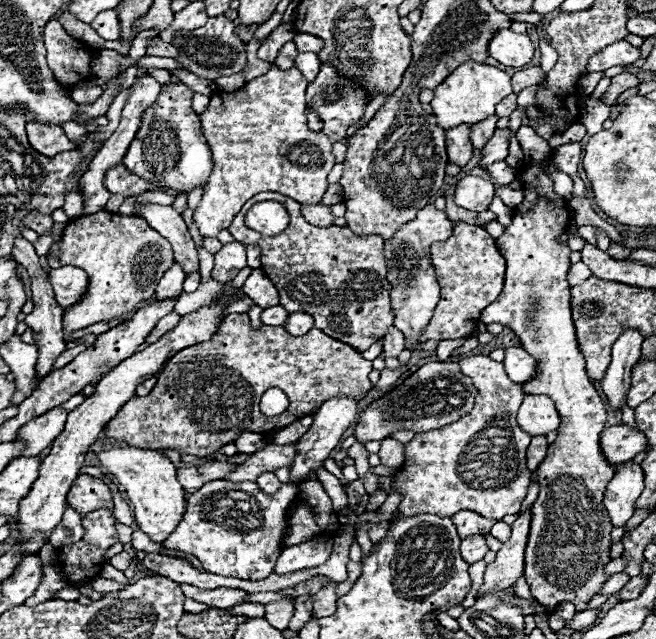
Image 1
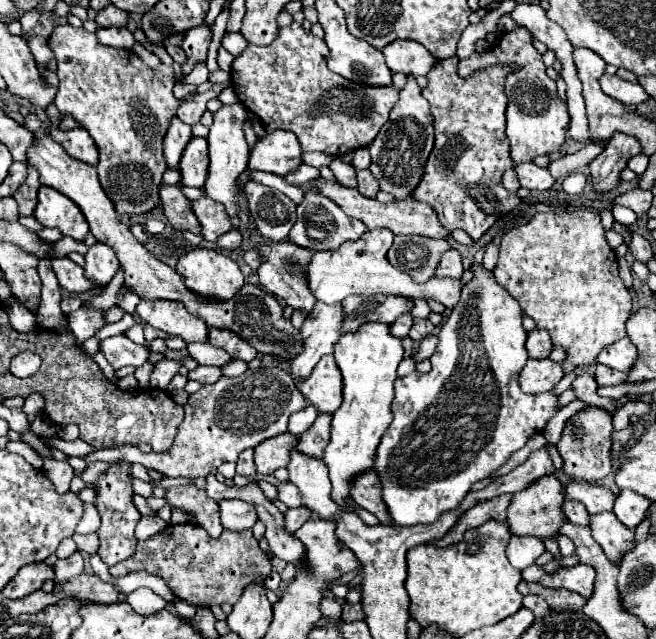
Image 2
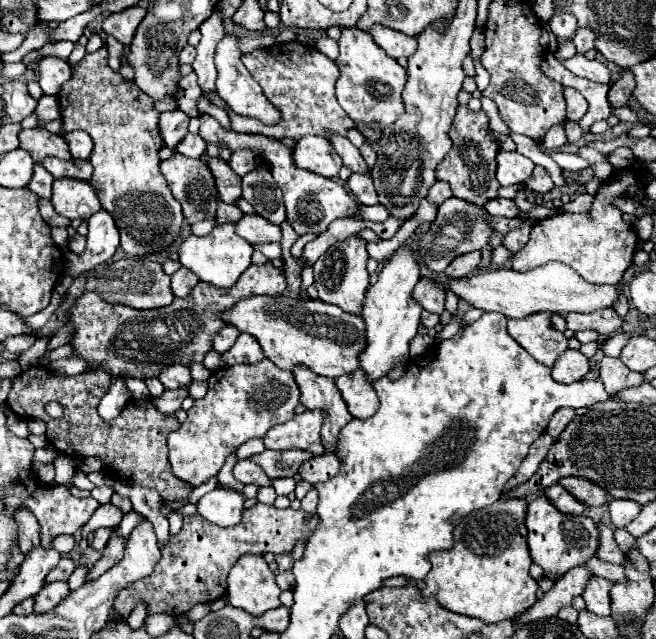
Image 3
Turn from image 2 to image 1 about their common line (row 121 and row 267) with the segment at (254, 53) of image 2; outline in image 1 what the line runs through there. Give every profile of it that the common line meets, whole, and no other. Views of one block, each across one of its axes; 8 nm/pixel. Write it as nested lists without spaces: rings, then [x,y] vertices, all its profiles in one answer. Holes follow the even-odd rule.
[[[276,192],[256,194],[250,202],[262,202],[262,200],[278,200],[278,202],[282,202],[282,204],[286,206],[286,210],[290,212],[290,226],[288,226],[280,236],[260,236],[260,234],[256,234],[256,232],[250,232],[250,240],[246,238],[246,242],[258,244],[258,248],[260,248],[260,258],[262,258],[262,262],[260,262],[260,264],[262,264],[262,270],[264,270],[264,274],[274,282],[274,286],[278,288],[278,292],[280,292],[280,304],[282,304],[284,308],[292,310],[292,312],[306,312],[306,314],[314,316],[314,328],[322,330],[324,334],[328,334],[328,336],[332,336],[332,338],[336,338],[336,340],[340,340],[340,342],[344,342],[344,344],[350,344],[352,348],[356,348],[356,350],[360,350],[360,352],[368,350],[374,342],[378,342],[380,338],[384,338],[386,330],[394,324],[394,310],[392,310],[392,304],[390,304],[390,290],[392,290],[392,286],[390,286],[390,282],[386,280],[388,268],[386,268],[386,260],[384,260],[384,252],[382,252],[382,246],[384,246],[384,244],[380,242],[380,238],[376,238],[376,236],[356,238],[348,228],[340,228],[340,226],[328,226],[328,228],[312,226],[312,224],[308,224],[308,222],[302,218],[302,214],[300,214],[300,204],[298,204],[296,200],[292,200],[292,198],[288,198],[288,196],[282,196],[282,194],[276,194]]]

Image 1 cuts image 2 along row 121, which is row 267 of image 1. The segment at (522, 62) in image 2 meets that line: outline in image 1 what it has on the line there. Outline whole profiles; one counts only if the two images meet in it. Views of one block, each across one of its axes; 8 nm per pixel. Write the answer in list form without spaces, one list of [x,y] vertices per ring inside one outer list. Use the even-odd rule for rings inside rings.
[[[552,150],[552,154],[550,154],[546,160],[542,160],[542,162],[520,164],[518,176],[520,176],[520,180],[522,180],[522,184],[524,184],[524,200],[522,200],[522,204],[518,204],[518,206],[514,208],[512,224],[510,224],[510,226],[504,230],[504,234],[496,240],[500,254],[506,258],[504,290],[502,290],[500,298],[498,298],[496,302],[492,302],[488,308],[484,308],[484,312],[480,314],[480,322],[484,322],[484,324],[498,322],[498,324],[510,328],[510,330],[520,338],[522,348],[538,362],[538,372],[536,372],[536,376],[522,384],[522,392],[524,392],[524,394],[544,394],[544,396],[552,398],[552,402],[554,402],[554,406],[556,406],[556,410],[558,410],[558,414],[560,414],[560,418],[562,418],[562,426],[558,428],[558,438],[556,438],[554,444],[550,444],[544,462],[542,462],[542,464],[538,466],[538,470],[536,470],[536,480],[540,482],[540,494],[538,494],[538,498],[536,498],[536,502],[534,502],[534,506],[532,506],[532,526],[530,526],[530,538],[528,538],[528,544],[526,544],[526,570],[524,570],[524,578],[526,578],[526,582],[528,582],[528,586],[530,586],[530,590],[532,590],[532,596],[534,596],[540,604],[548,606],[550,612],[552,612],[560,602],[564,602],[564,600],[572,600],[572,602],[576,604],[576,610],[582,610],[582,608],[586,606],[586,602],[602,588],[602,584],[604,584],[606,578],[608,578],[608,576],[604,574],[604,566],[610,562],[610,532],[612,532],[612,524],[610,524],[608,512],[604,510],[602,498],[604,498],[604,490],[606,490],[608,482],[612,480],[612,476],[614,476],[614,472],[616,472],[614,466],[610,466],[610,464],[606,462],[606,458],[604,458],[604,454],[602,454],[602,448],[600,448],[600,434],[602,434],[602,430],[604,430],[604,424],[606,424],[606,416],[608,416],[608,414],[606,414],[606,408],[604,408],[604,402],[602,402],[600,394],[594,390],[592,382],[590,382],[588,376],[586,376],[586,370],[584,370],[584,356],[580,354],[580,348],[576,346],[576,334],[574,334],[574,330],[572,330],[570,294],[568,294],[570,284],[568,284],[568,280],[566,280],[566,274],[568,274],[568,270],[570,270],[570,248],[558,240],[562,234],[566,234],[566,226],[570,224],[570,210],[568,210],[568,204],[554,192],[554,182],[552,182],[552,174],[554,174],[554,172],[558,172],[558,166],[556,166],[556,162],[554,162],[554,150]]]

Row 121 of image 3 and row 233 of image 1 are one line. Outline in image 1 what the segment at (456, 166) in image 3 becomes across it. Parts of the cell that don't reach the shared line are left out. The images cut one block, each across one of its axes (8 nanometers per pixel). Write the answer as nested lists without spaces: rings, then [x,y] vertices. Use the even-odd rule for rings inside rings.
[[[482,230],[482,238],[450,238],[430,248],[430,260],[440,284],[440,302],[428,326],[420,332],[420,340],[454,340],[468,336],[476,328],[480,312],[502,292],[506,266],[496,248],[496,240],[486,230]]]

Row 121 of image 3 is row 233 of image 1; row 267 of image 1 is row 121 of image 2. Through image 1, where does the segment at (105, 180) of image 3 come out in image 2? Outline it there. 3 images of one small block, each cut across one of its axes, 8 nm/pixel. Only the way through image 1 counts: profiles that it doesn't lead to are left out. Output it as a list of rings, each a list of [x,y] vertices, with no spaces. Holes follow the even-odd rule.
[[[65,24],[56,26],[50,36],[50,48],[57,61],[56,74],[59,79],[58,94],[54,98],[56,108],[62,116],[72,116],[80,126],[84,126],[94,138],[100,160],[98,160],[98,176],[104,192],[110,196],[116,212],[120,216],[144,216],[160,206],[160,184],[164,166],[164,134],[168,132],[168,122],[176,116],[180,100],[174,96],[174,70],[172,66],[160,64],[156,70],[148,68],[134,52],[106,48],[96,36],[84,28],[72,28]]]

